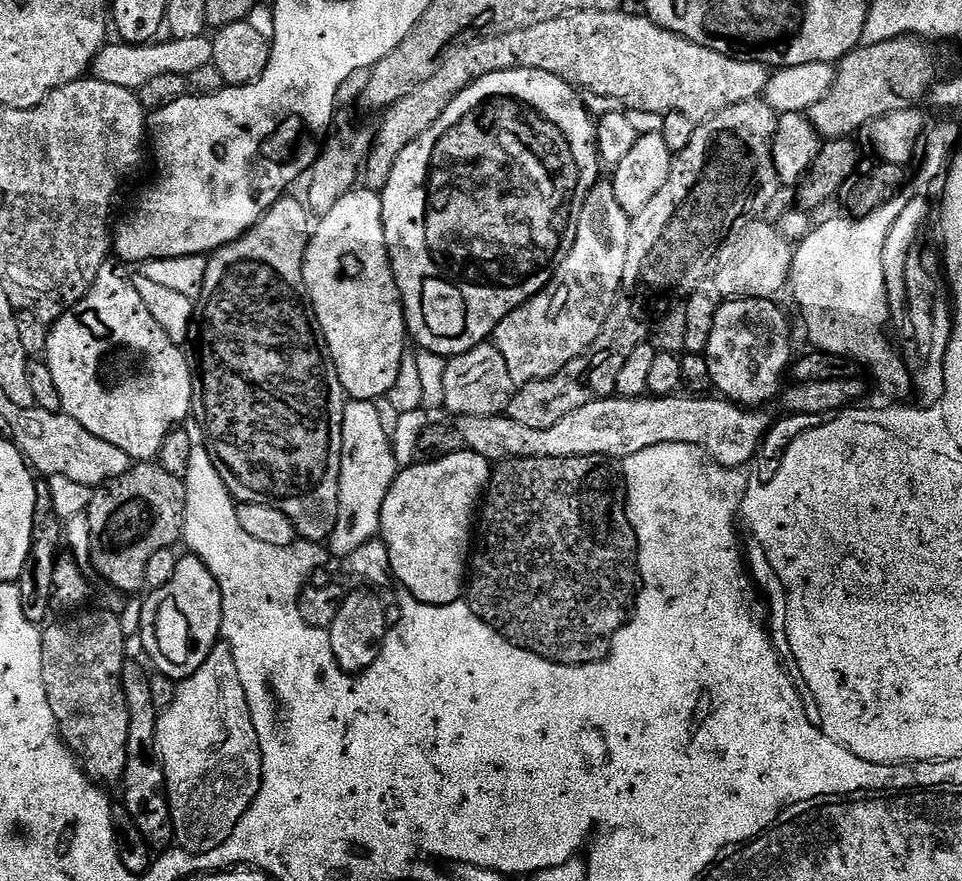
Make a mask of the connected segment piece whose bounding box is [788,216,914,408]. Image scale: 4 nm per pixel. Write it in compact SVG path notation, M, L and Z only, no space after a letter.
M876 216L871 222L858 218L843 218L844 220L828 220L811 229L803 240L795 245L792 253L792 268L788 271L788 284L796 304L800 307L800 316L804 319L804 328L812 339L813 347L832 356L846 357L855 365L870 369L873 380L878 384L880 396L874 404L884 408L888 404L904 401L914 390L914 378L907 368L907 361L893 356L893 341L884 333L884 327L890 324L890 305L882 302L879 287L874 279L877 260L883 246L884 238L890 227L889 217Z

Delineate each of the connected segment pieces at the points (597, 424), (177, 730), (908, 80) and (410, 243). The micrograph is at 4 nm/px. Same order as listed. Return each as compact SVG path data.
M651 394L645 395L643 398L605 398L602 400L595 400L594 402L590 402L586 406L582 406L582 410L574 410L574 414L566 414L566 418L562 418L562 422L558 422L554 426L550 426L546 430L530 430L530 426L518 426L518 422L514 422L510 419L506 414L501 414L499 416L462 416L459 417L455 421L454 427L457 431L460 432L460 436L463 440L463 447L470 452L477 452L478 454L482 454L482 458L486 458L490 462L499 462L501 460L511 460L517 456L521 456L522 458L530 458L531 456L553 456L554 458L562 458L563 456L602 456L605 458L623 458L626 456L633 456L634 454L638 454L638 450L646 450L650 446L662 446L663 444L689 444L690 446L694 446L695 448L702 448L704 451L708 452L709 459L712 461L713 464L717 464L720 468L732 468L732 469L743 469L743 464L748 464L752 460L752 455L756 452L756 447L760 444L760 439L763 438L764 435L768 432L768 427L772 428L774 424L774 419L772 420L772 416L768 412L762 412L766 410L761 410L759 407L756 406L748 406L748 407L741 407L741 405L731 401L725 400L723 398L717 398L715 395L712 394L683 394L684 396L680 396L681 394L673 394L671 396L653 396Z
M213 648L196 673L179 681L175 688L172 701L165 708L163 705L156 718L155 755L164 774L175 847L199 854L217 848L254 802L260 789L260 747L229 648Z
M897 36L874 46L858 46L835 65L828 93L808 109L806 119L824 138L848 138L860 127L887 112L911 108L937 79L936 60L923 39Z
M506 70L498 74L486 74L478 78L466 90L462 90L446 106L446 110L429 128L424 131L394 162L394 170L380 192L382 202L382 226L384 241L388 251L388 265L392 268L392 276L396 279L396 291L400 303L404 305L404 323L409 337L417 340L419 347L425 352L443 358L461 356L471 348L485 343L495 333L496 327L506 318L525 304L532 296L537 296L547 286L554 271L554 265L561 255L560 243L564 240L564 231L569 231L570 218L563 213L566 202L569 173L562 170L556 172L556 164L567 165L569 153L558 150L557 139L560 132L576 132L576 120L580 120L580 109L586 106L580 98L581 93L554 74L546 74L542 70Z

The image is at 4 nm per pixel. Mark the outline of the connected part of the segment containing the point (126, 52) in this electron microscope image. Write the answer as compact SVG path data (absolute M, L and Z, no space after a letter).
M207 35L181 40L164 38L147 44L112 43L105 43L90 65L91 79L110 82L110 86L139 90L150 82L150 78L158 78L161 74L178 74L186 78L212 62L212 41Z

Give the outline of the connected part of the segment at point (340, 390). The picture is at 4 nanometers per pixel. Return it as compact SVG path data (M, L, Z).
M285 194L280 199L274 202L274 206L270 206L264 212L264 217L253 224L249 232L244 232L234 242L223 244L222 247L217 248L215 252L208 256L208 273L204 279L204 285L198 297L198 303L195 305L191 324L188 327L187 339L192 339L192 356L190 352L190 360L194 365L194 379L192 381L192 412L194 413L194 420L200 423L200 428L204 431L204 440L208 457L212 460L214 470L218 470L218 474L222 478L224 487L228 489L233 500L241 504L268 504L272 508L276 508L286 516L296 528L297 537L303 540L321 540L327 541L334 526L335 519L338 516L339 508L339 470L340 470L340 435L342 434L342 414L344 413L344 406L346 397L344 394L344 387L340 384L340 379L336 376L335 371L328 359L328 353L325 345L322 343L322 337L314 323L313 317L310 315L309 305L306 303L306 293L304 291L304 255L308 249L308 241L310 239L310 224L308 228L308 220L310 221L310 213L306 207L303 199L295 200L292 194Z

